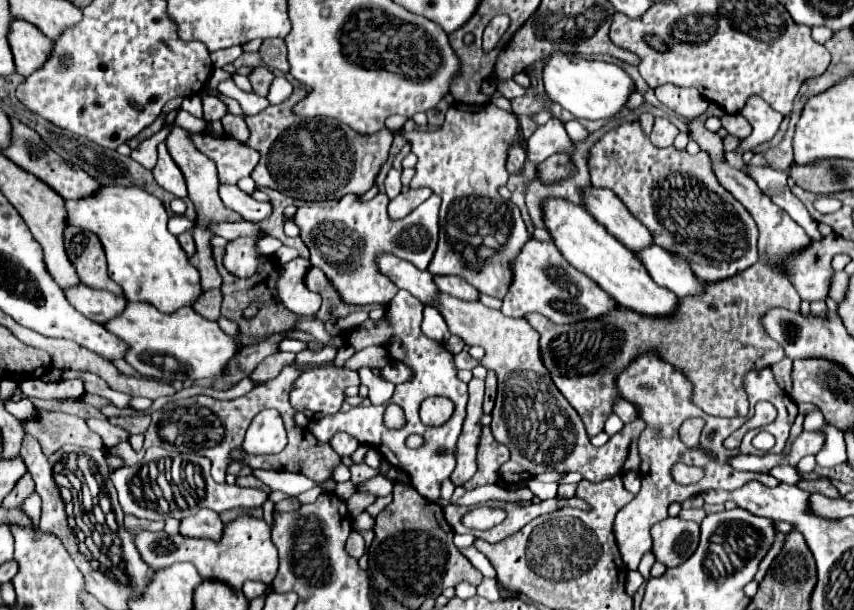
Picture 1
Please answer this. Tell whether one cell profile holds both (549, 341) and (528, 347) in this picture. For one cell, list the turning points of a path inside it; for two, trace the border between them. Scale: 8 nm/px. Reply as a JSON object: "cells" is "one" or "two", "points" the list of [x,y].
{"cells":"two","points":[[524,317],[527,319],[528,324],[531,324],[532,328],[540,335],[541,359],[550,373],[552,382],[562,395]]}

